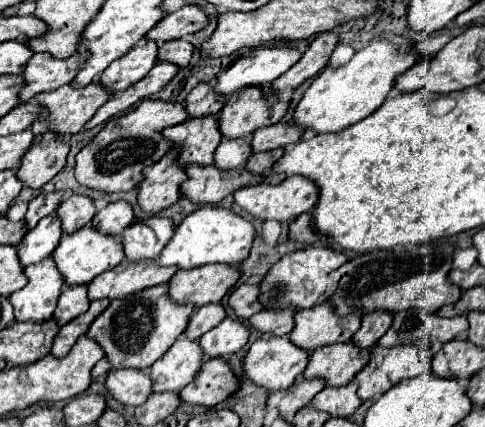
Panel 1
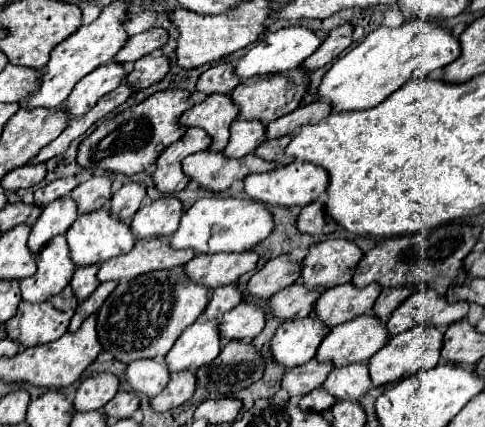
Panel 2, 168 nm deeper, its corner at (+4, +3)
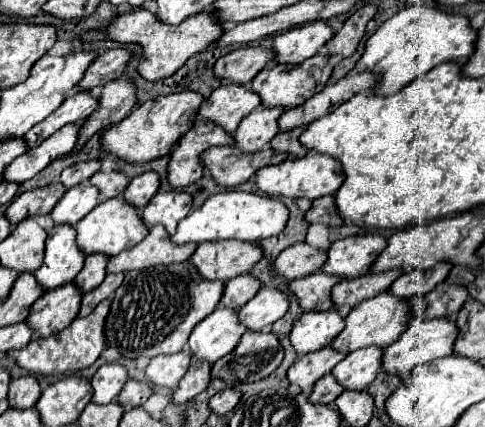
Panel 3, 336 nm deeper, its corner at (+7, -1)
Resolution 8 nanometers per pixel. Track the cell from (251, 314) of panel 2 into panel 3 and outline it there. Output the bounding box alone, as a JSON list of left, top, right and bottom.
[239,289,289,331]

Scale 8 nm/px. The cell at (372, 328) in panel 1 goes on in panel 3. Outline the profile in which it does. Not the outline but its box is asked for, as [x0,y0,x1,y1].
[389,265,451,299]

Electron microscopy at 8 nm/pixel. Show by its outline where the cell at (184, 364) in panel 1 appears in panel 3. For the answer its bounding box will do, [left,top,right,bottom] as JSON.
[187,307,247,363]

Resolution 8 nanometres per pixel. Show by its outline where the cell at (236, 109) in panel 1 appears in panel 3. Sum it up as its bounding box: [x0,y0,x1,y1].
[251,53,331,109]

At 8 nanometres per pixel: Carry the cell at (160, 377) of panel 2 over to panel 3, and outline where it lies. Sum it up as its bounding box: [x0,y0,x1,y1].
[147,351,191,389]

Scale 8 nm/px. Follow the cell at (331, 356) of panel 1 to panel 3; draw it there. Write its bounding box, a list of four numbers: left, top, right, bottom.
[329,291,409,353]

